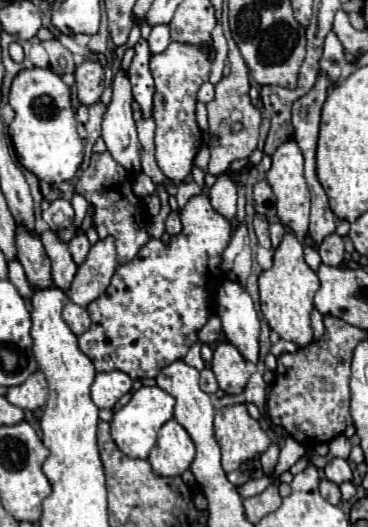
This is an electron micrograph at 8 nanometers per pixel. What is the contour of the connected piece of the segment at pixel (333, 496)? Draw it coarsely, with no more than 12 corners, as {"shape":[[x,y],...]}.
{"shape":[[320,481],[322,497],[338,505],[342,501],[340,489],[332,481]]}

